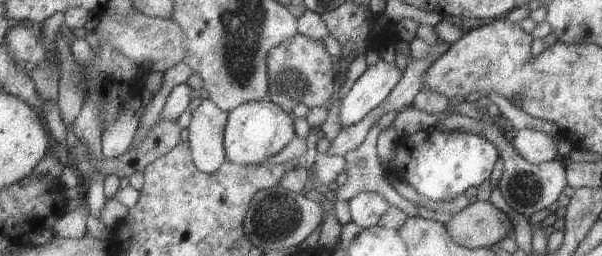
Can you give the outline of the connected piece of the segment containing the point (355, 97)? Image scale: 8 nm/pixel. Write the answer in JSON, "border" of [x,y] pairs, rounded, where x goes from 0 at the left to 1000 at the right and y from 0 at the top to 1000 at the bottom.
{"border":[[[631,230],[616,254],[590,320],[566,406],[566,484],[570,496],[596,484],[606,469],[669,313],[671,277],[659,246]]]}

